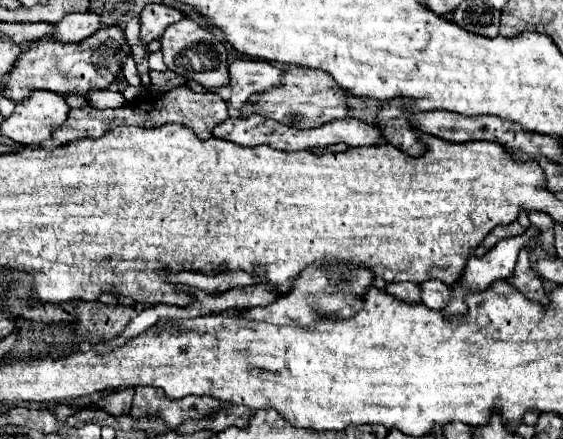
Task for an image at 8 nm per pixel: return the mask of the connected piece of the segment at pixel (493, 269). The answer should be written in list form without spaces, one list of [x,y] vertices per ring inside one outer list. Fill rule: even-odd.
[[[530,226],[522,236],[500,240],[484,256],[480,256],[480,258],[470,256],[466,262],[464,280],[452,292],[450,306],[454,306],[454,314],[466,314],[468,308],[464,304],[464,294],[468,294],[472,290],[484,290],[488,284],[508,278],[506,274],[514,274],[514,266],[516,266],[516,258],[520,254],[520,250],[526,248],[528,242],[534,240],[538,234],[540,234],[538,228]]]

